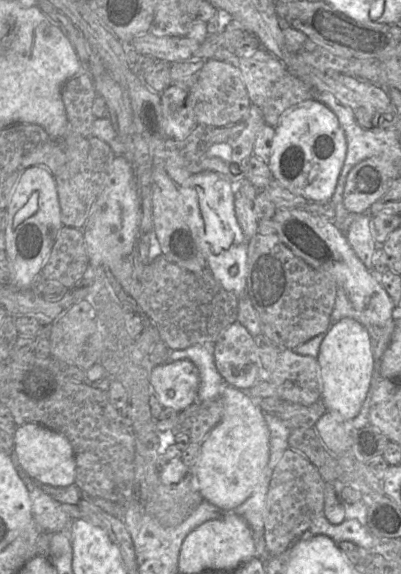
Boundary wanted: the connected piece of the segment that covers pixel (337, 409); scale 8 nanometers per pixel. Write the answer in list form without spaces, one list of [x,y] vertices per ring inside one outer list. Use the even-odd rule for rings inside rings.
[[[343,318],[327,331],[317,357],[323,381],[322,401],[326,409],[342,420],[355,418],[369,393],[375,360],[368,330],[353,318]]]

